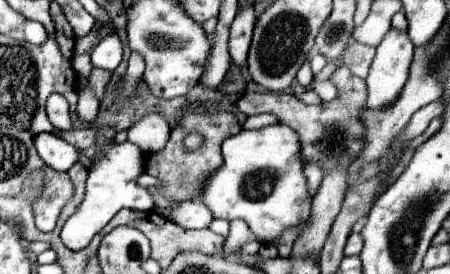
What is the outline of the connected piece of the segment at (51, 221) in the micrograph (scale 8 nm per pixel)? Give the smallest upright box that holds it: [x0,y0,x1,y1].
[34,167,74,231]

